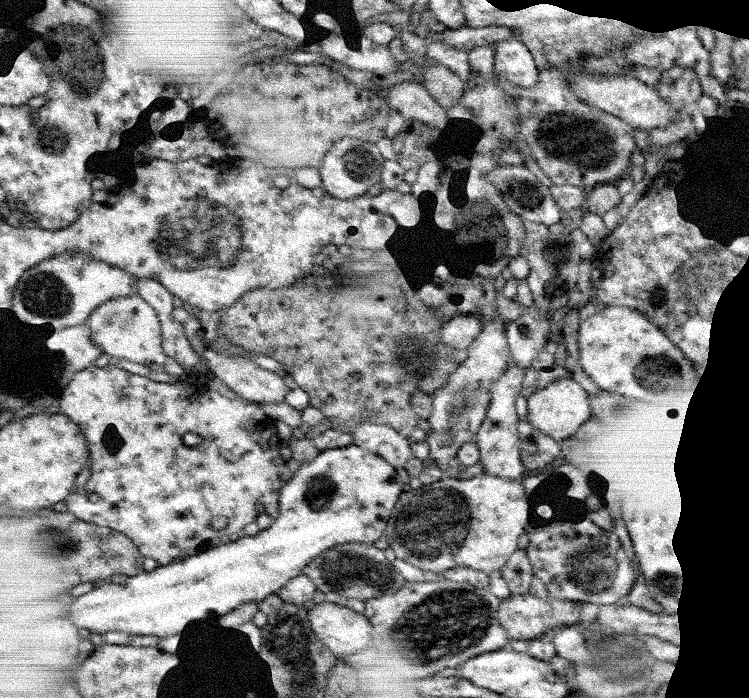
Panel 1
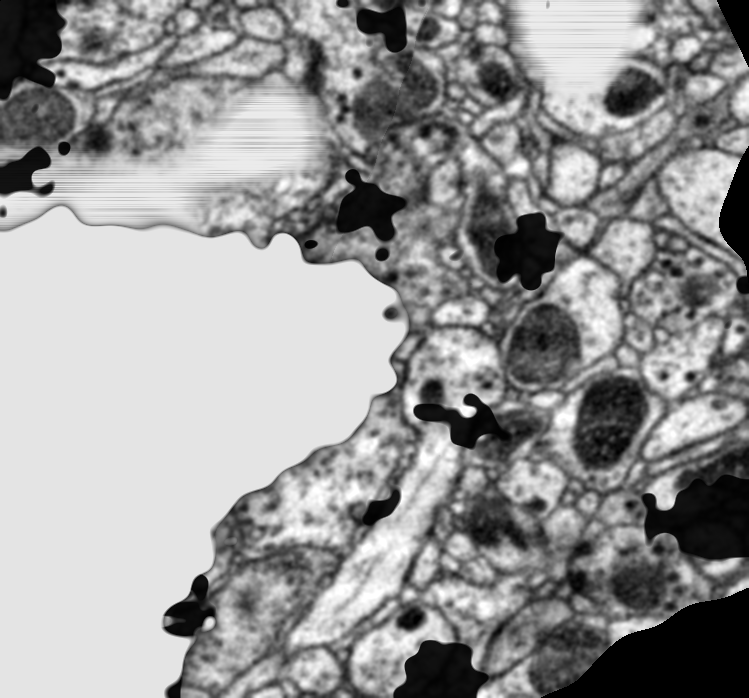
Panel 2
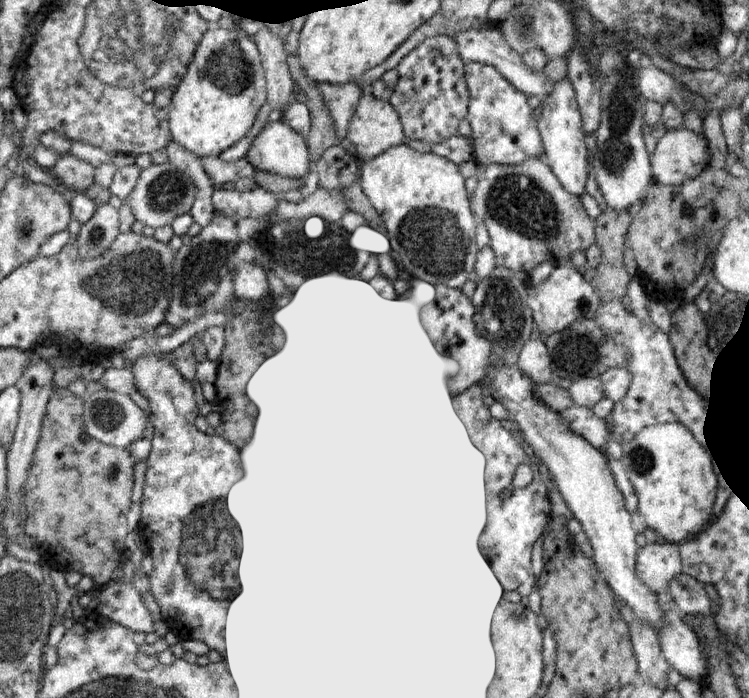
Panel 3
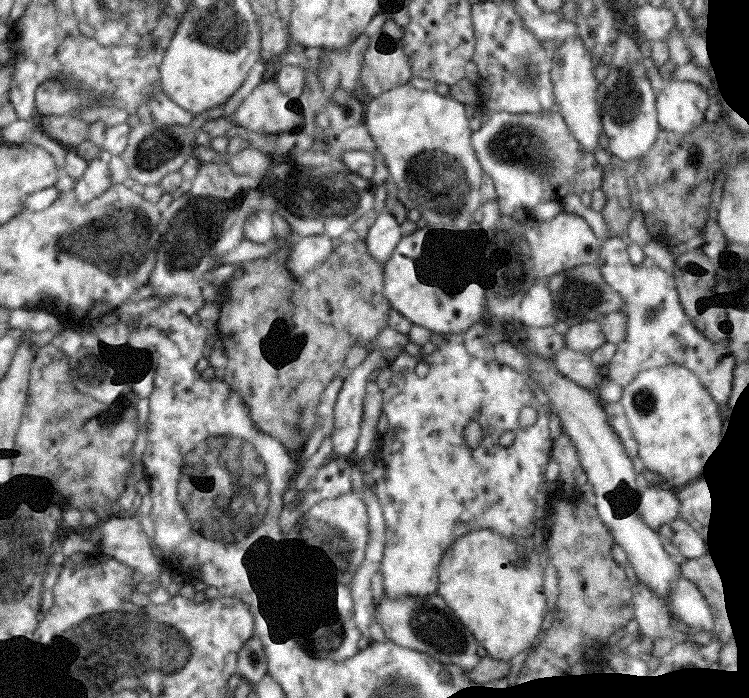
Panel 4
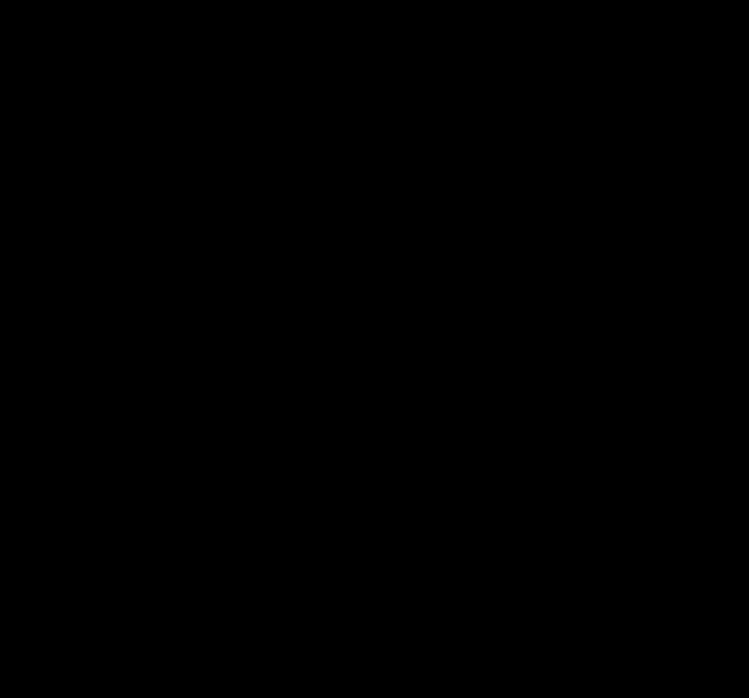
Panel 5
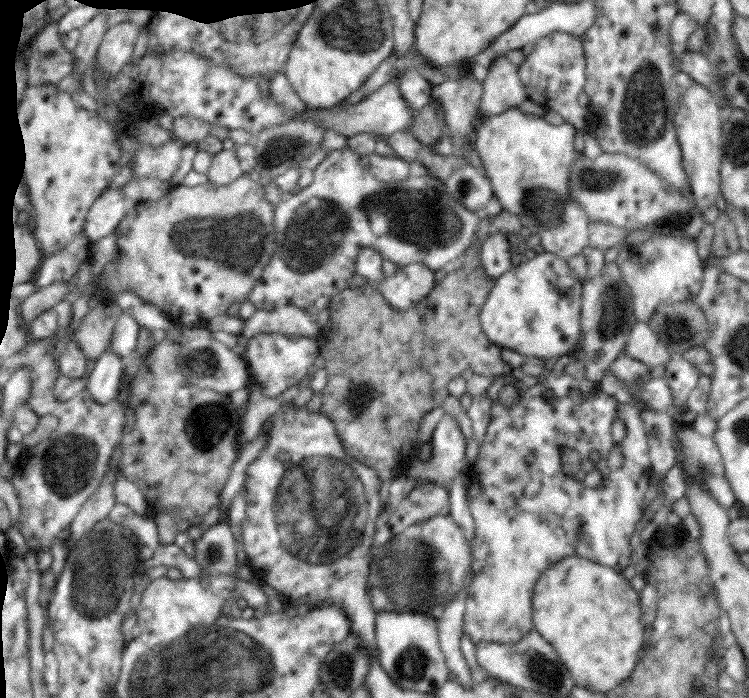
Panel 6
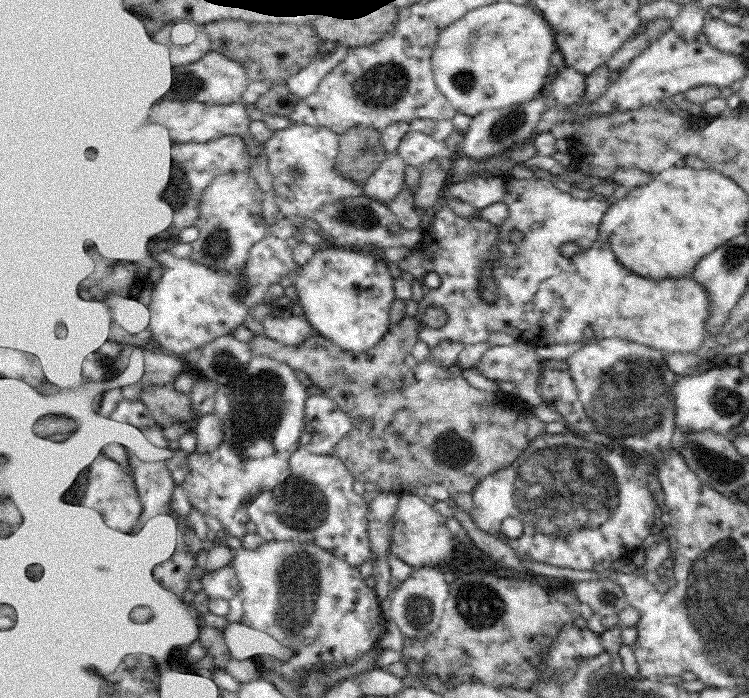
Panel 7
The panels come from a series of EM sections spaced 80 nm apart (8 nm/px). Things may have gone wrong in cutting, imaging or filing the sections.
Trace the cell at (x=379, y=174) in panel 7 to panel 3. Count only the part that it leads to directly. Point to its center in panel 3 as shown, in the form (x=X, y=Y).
(x=534, y=361)

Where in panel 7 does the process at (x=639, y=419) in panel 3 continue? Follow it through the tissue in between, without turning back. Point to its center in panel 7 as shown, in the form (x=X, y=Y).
(x=393, y=80)

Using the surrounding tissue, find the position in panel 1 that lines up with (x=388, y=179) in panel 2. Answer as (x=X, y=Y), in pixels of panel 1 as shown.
(x=413, y=299)

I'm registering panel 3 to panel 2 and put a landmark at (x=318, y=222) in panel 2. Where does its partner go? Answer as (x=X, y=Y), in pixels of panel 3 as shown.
(x=211, y=383)

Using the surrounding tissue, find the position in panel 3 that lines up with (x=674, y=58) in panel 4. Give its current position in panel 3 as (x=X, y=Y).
(x=668, y=111)

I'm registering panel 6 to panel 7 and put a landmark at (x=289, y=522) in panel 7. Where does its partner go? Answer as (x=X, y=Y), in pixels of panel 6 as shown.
(x=291, y=232)

